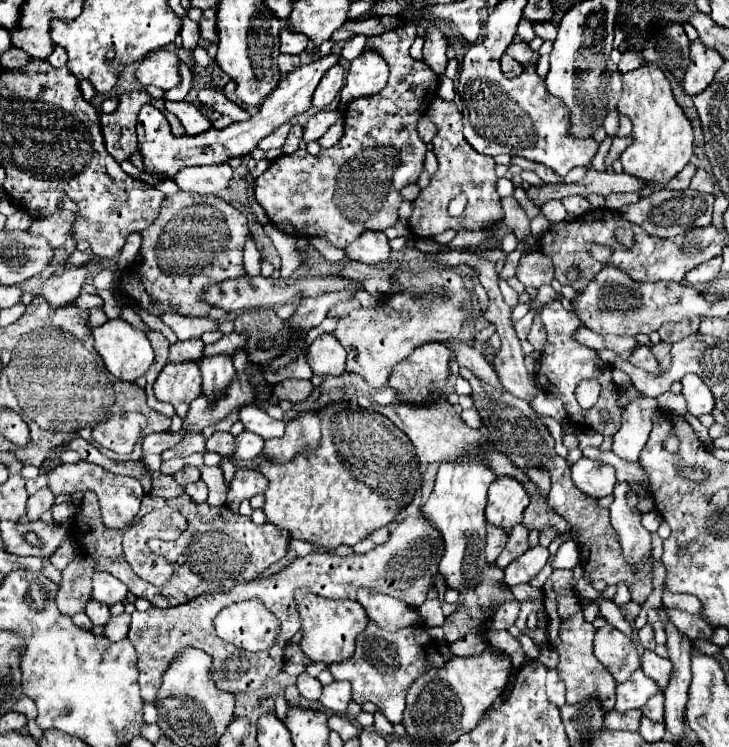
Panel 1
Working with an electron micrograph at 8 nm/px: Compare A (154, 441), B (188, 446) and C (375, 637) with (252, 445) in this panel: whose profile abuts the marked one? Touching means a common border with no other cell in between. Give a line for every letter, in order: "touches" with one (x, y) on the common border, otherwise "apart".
A: apart
B: apart
C: apart

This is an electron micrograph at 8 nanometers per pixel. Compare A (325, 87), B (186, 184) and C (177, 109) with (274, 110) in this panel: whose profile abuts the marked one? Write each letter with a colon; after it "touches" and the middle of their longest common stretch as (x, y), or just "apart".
A: touches (319, 82)
B: touches (199, 165)
C: touches (199, 133)

